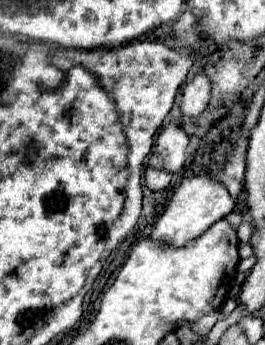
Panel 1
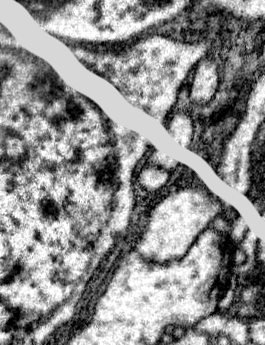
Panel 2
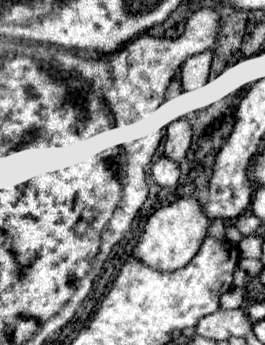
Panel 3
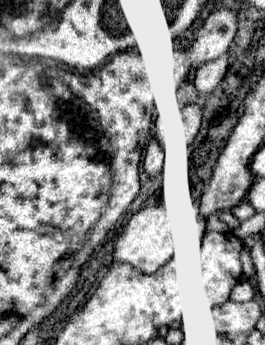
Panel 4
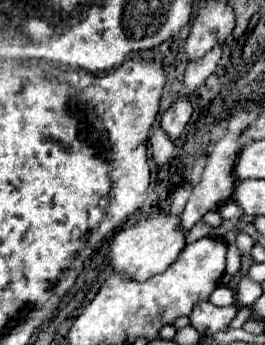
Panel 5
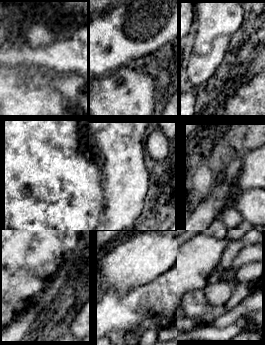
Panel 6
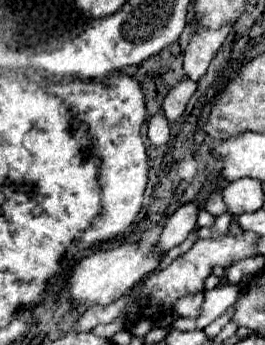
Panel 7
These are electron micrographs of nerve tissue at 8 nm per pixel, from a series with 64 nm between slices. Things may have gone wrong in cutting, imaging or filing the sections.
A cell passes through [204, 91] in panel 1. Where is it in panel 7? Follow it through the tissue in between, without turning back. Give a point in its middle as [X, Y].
[205, 43]

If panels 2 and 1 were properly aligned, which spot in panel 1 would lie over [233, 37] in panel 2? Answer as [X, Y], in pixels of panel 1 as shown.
[226, 44]

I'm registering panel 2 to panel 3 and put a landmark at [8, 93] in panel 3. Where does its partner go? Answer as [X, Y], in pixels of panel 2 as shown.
[4, 111]

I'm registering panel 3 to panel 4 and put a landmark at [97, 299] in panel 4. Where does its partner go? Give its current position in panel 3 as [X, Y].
[106, 303]

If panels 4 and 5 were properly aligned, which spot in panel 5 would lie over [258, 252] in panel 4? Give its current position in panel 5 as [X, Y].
[247, 253]

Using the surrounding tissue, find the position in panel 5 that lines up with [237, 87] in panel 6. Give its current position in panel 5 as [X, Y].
[233, 84]

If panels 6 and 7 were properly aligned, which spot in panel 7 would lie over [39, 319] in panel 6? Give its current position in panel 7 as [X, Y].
[38, 324]

